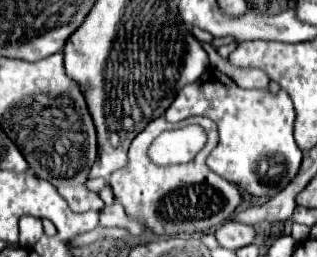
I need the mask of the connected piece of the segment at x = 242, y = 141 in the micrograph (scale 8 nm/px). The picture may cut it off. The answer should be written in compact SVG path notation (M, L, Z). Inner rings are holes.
M211 68L199 82L185 86L177 94L165 112L165 118L171 120L171 116L211 118L219 128L219 144L207 156L207 166L251 196L275 196L291 182L301 166L301 150L293 140L295 110L291 98L283 90L279 90L277 96L269 90L243 90L229 76ZM271 156L283 156L285 164L277 164L279 172L259 172L259 162L269 160Z

